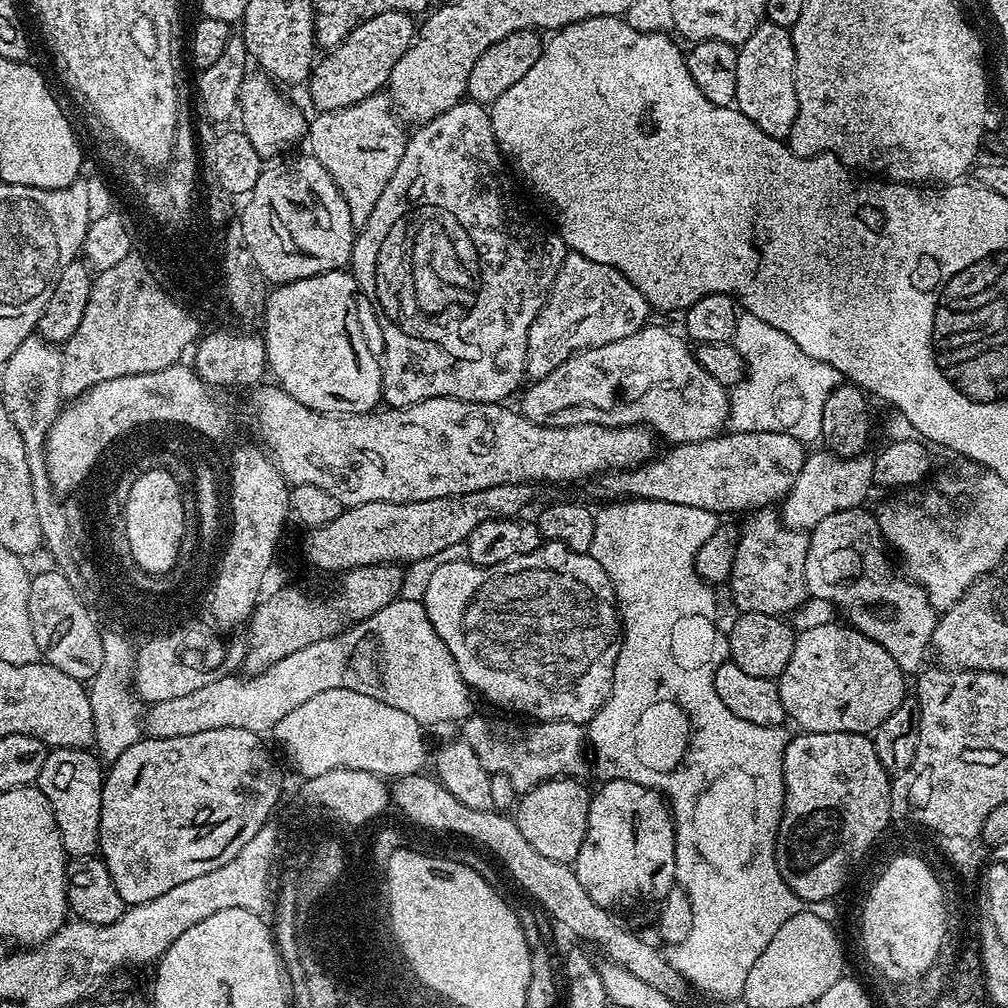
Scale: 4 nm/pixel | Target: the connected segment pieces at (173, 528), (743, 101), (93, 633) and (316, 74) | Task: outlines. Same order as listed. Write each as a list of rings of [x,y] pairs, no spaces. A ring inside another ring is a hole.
[[[154,468],[142,474],[131,486],[125,502],[124,524],[129,554],[136,564],[165,572],[174,568],[182,553],[180,543],[184,540],[184,496],[180,487],[181,481],[163,468]]]
[[[762,22],[754,30],[754,34],[750,34],[750,38],[746,38],[746,42],[739,45],[736,57],[738,58],[738,74],[736,75],[734,106],[742,114],[746,114],[746,118],[750,118],[750,122],[754,122],[754,126],[758,126],[762,134],[770,134],[775,140],[784,140],[790,134],[794,126],[794,118],[798,114],[796,63],[794,62],[794,42],[791,31],[782,26]]]
[[[46,570],[30,578],[27,610],[35,645],[45,663],[81,682],[90,682],[102,666],[102,644],[95,622],[90,620],[85,601],[71,588],[63,571]]]
[[[386,11],[369,17],[369,20],[361,19],[350,35],[313,67],[306,88],[316,110],[338,110],[377,95],[387,85],[399,58],[415,43],[416,22],[409,13]]]

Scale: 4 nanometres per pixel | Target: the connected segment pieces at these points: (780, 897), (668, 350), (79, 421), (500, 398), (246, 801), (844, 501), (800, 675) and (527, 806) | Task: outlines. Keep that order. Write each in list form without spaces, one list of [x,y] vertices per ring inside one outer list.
[[[637,499],[635,502],[612,502],[607,512],[595,513],[596,525],[594,526],[594,542],[592,543],[592,550],[590,555],[595,560],[599,560],[602,570],[608,571],[610,582],[614,586],[616,594],[616,603],[622,609],[622,639],[620,641],[620,653],[618,654],[618,662],[614,666],[614,682],[612,683],[612,693],[610,698],[606,701],[601,708],[594,714],[594,718],[588,721],[586,725],[586,740],[590,745],[591,759],[594,761],[594,772],[601,777],[601,781],[607,782],[610,780],[629,780],[635,784],[641,784],[647,788],[655,788],[657,792],[666,797],[666,803],[672,813],[672,823],[676,826],[676,845],[674,846],[674,858],[676,859],[676,884],[683,888],[684,893],[690,898],[690,906],[694,910],[694,926],[690,926],[690,934],[680,944],[675,945],[671,949],[670,959],[672,962],[672,969],[681,976],[683,980],[688,981],[693,989],[696,988],[700,992],[705,992],[708,996],[713,996],[716,1000],[736,1000],[739,1001],[744,994],[744,987],[746,986],[746,977],[750,975],[750,969],[754,967],[754,962],[758,962],[758,957],[762,954],[762,950],[766,950],[766,946],[770,943],[770,938],[774,938],[774,934],[778,934],[782,922],[786,922],[790,918],[794,918],[794,914],[805,911],[805,901],[798,898],[798,894],[794,894],[794,890],[790,890],[790,886],[786,886],[786,882],[782,878],[782,874],[778,874],[778,866],[776,865],[776,855],[774,854],[774,846],[776,845],[776,831],[780,825],[780,810],[784,802],[784,748],[788,745],[790,736],[789,733],[784,733],[783,727],[767,728],[766,726],[754,726],[750,722],[742,722],[742,718],[738,718],[738,714],[730,714],[730,710],[726,710],[726,706],[722,706],[722,698],[718,698],[718,694],[714,690],[714,674],[716,673],[716,666],[718,657],[716,655],[722,652],[722,636],[716,633],[716,628],[712,625],[712,620],[708,616],[703,616],[704,608],[708,608],[712,604],[712,590],[714,590],[711,583],[701,582],[696,575],[695,556],[696,552],[702,549],[702,544],[706,542],[711,536],[713,528],[719,527],[722,523],[721,517],[713,512],[703,512],[700,508],[694,506],[678,506],[670,502],[658,502],[657,500],[641,500]]]
[[[655,322],[649,323],[643,328],[639,328],[634,334],[618,338],[618,342],[610,342],[606,346],[598,346],[597,348],[588,348],[585,352],[576,352],[570,358],[566,358],[566,362],[562,362],[554,370],[550,370],[550,374],[546,374],[546,378],[541,380],[533,380],[527,385],[529,388],[523,389],[524,397],[520,400],[518,411],[530,422],[541,424],[547,428],[569,428],[570,426],[582,426],[583,424],[597,424],[598,426],[606,426],[607,428],[625,428],[626,426],[641,425],[645,428],[651,428],[657,437],[672,440],[673,445],[677,444],[700,444],[704,440],[708,440],[711,436],[721,435],[722,429],[728,422],[728,398],[729,389],[723,388],[714,378],[710,378],[710,374],[706,374],[706,370],[696,361],[696,353],[690,347],[687,339],[675,336],[672,332],[667,332],[664,328],[659,328]]]
[[[181,362],[179,364],[172,364],[166,370],[154,370],[150,374],[130,374],[126,378],[110,378],[110,382],[98,382],[98,386],[94,386],[90,390],[86,390],[80,396],[77,396],[75,400],[71,401],[67,406],[61,407],[60,415],[56,417],[56,420],[50,426],[48,431],[48,441],[44,443],[44,457],[46,458],[46,466],[48,467],[48,473],[50,474],[50,482],[52,488],[58,494],[69,494],[75,491],[78,486],[78,481],[81,477],[84,477],[86,470],[86,462],[92,461],[92,456],[95,452],[99,452],[100,444],[106,442],[108,436],[116,435],[116,432],[120,432],[120,428],[129,428],[131,424],[136,424],[136,420],[153,420],[158,418],[160,420],[188,420],[188,424],[196,424],[196,428],[204,428],[208,438],[217,438],[222,433],[220,427],[224,424],[225,409],[220,406],[219,402],[211,396],[209,385],[205,384],[201,380],[200,375],[195,370],[195,367],[186,366],[187,363]]]
[[[461,102],[450,110],[439,112],[429,120],[427,124],[419,125],[411,133],[410,139],[404,145],[402,162],[398,162],[398,170],[394,170],[394,178],[386,182],[386,190],[382,190],[382,206],[374,206],[374,214],[366,222],[366,226],[359,229],[352,246],[351,260],[374,260],[380,256],[380,238],[388,232],[386,228],[380,228],[380,208],[384,208],[384,220],[396,218],[406,208],[448,208],[448,214],[456,214],[464,226],[472,232],[480,254],[476,254],[478,262],[472,272],[466,274],[466,282],[484,282],[482,296],[478,298],[476,312],[472,312],[474,318],[474,334],[470,334],[472,342],[468,342],[468,348],[476,348],[478,352],[478,364],[462,364],[462,368],[456,364],[450,378],[422,378],[420,366],[416,366],[416,372],[412,368],[402,366],[402,334],[396,330],[380,310],[374,317],[374,324],[380,329],[380,336],[384,339],[384,356],[382,352],[382,371],[380,374],[380,391],[382,400],[388,408],[408,408],[430,398],[454,398],[466,402],[478,402],[479,404],[499,404],[507,401],[507,396],[521,387],[520,379],[525,379],[524,363],[526,362],[526,342],[528,331],[534,322],[534,318],[542,310],[542,306],[548,300],[548,291],[552,289],[554,278],[562,266],[566,255],[564,239],[559,231],[544,232],[534,224],[526,214],[508,176],[504,173],[505,157],[494,138],[492,129],[492,117],[489,109],[482,104]]]
[[[223,728],[222,730],[202,730],[202,734],[186,734],[182,738],[162,738],[153,740],[142,738],[126,754],[122,754],[116,760],[111,761],[104,777],[104,789],[102,790],[102,810],[100,811],[100,846],[99,855],[104,861],[106,870],[114,884],[114,890],[123,898],[125,905],[131,906],[150,902],[166,890],[174,890],[174,886],[182,886],[182,882],[190,882],[190,878],[199,878],[202,874],[210,874],[210,870],[218,870],[218,866],[226,866],[258,830],[265,827],[270,820],[276,803],[280,800],[280,772],[272,761],[270,753],[264,749],[264,744],[259,735],[250,730],[238,730],[237,728]]]
[[[809,451],[805,455],[802,470],[798,470],[798,478],[794,478],[792,491],[782,501],[782,523],[785,528],[816,528],[818,522],[822,522],[822,518],[830,518],[830,514],[861,507],[865,503],[868,491],[874,488],[874,460],[871,455],[838,456],[835,452],[819,451]]]
[[[833,622],[826,626],[814,626],[814,630],[806,630],[805,632],[799,633],[794,642],[794,654],[790,654],[790,662],[786,662],[786,670],[782,670],[782,674],[778,678],[780,693],[782,694],[782,706],[784,707],[785,713],[787,713],[790,720],[793,720],[794,723],[801,724],[801,729],[804,732],[871,733],[902,703],[906,695],[906,689],[904,689],[906,673],[898,666],[898,662],[894,662],[894,658],[890,658],[890,654],[886,654],[886,650],[882,650],[882,646],[878,646],[878,642],[866,638],[866,634],[862,634],[857,628],[845,626],[843,623],[841,624],[840,622]]]
[[[559,776],[553,780],[544,780],[519,797],[514,808],[515,822],[526,841],[534,850],[553,862],[575,865],[578,850],[586,838],[586,826],[590,818],[592,796],[588,788],[579,779]]]

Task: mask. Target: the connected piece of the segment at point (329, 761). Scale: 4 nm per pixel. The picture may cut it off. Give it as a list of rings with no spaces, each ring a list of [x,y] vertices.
[[[334,687],[321,694],[314,694],[309,701],[286,714],[285,718],[275,724],[272,738],[275,738],[305,779],[319,777],[338,768],[362,770],[381,778],[399,778],[419,773],[424,768],[424,759],[427,756],[429,759],[430,752],[424,749],[424,732],[425,729],[417,720],[410,718],[410,714],[405,714],[402,710],[394,710],[394,706],[386,706],[386,702],[378,702],[377,699],[357,691]]]

